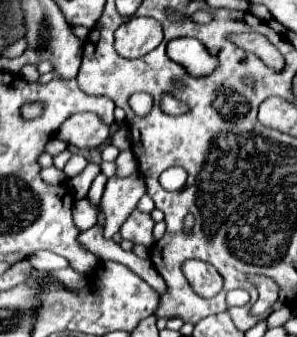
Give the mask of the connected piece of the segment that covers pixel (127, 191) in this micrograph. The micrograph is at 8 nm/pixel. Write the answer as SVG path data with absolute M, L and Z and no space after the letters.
M138 175L130 177L110 177L106 181L104 195L100 199L100 209L106 217L104 221L104 237L112 239L114 233L120 231L122 223L134 211L138 199L142 195L142 183Z

